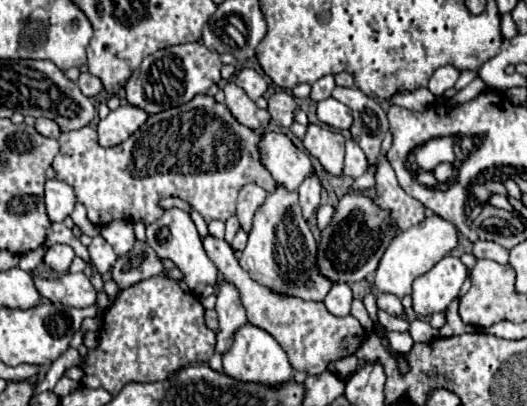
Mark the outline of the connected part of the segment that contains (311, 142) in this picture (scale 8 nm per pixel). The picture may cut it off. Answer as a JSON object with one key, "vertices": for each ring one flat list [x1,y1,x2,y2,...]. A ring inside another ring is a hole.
{"vertices":[[309,124,307,136,303,140,303,146,309,150,311,156,315,156,321,166,331,176,343,176,345,166,345,138,335,130,325,130,321,126]]}

